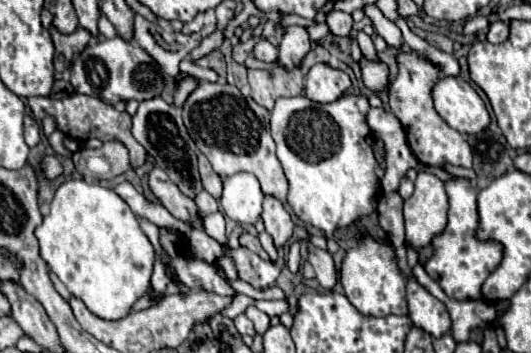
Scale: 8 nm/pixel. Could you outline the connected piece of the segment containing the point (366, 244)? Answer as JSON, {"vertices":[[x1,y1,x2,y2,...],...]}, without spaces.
{"vertices":[[361,233,355,241,355,247,345,251,339,269,339,283,349,303,363,315,407,315,406,281,397,267,395,249,391,243]]}

